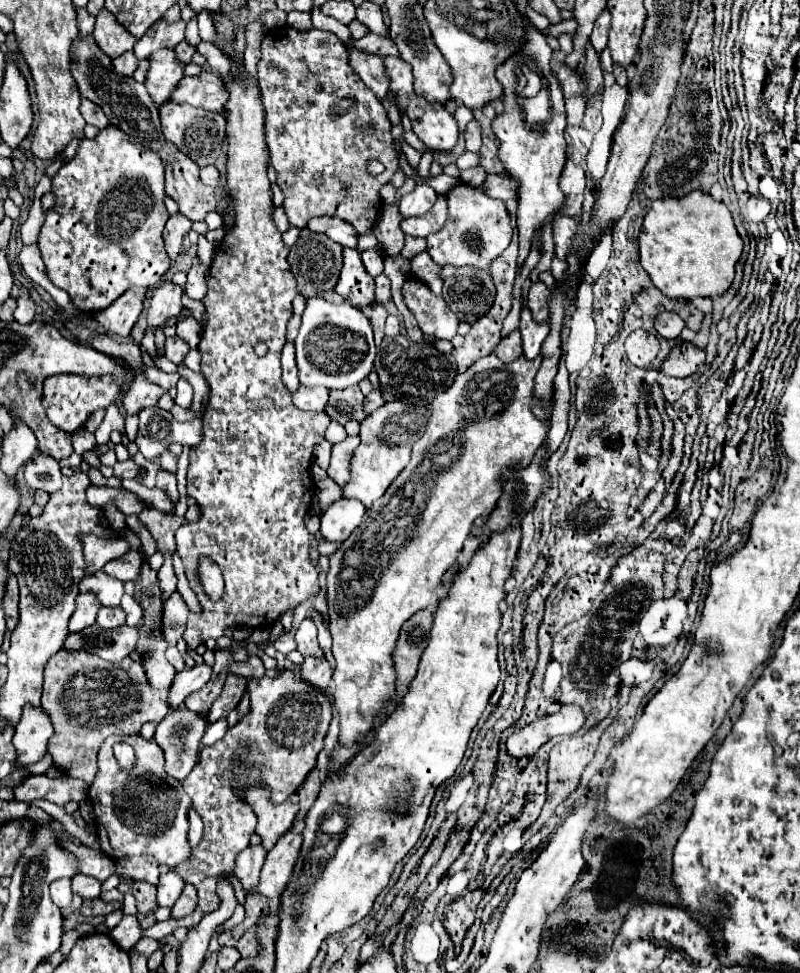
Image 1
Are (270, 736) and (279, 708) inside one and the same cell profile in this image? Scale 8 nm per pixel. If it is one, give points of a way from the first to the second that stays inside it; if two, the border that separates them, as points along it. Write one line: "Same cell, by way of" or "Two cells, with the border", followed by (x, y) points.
Same cell, by way of (282, 723)

